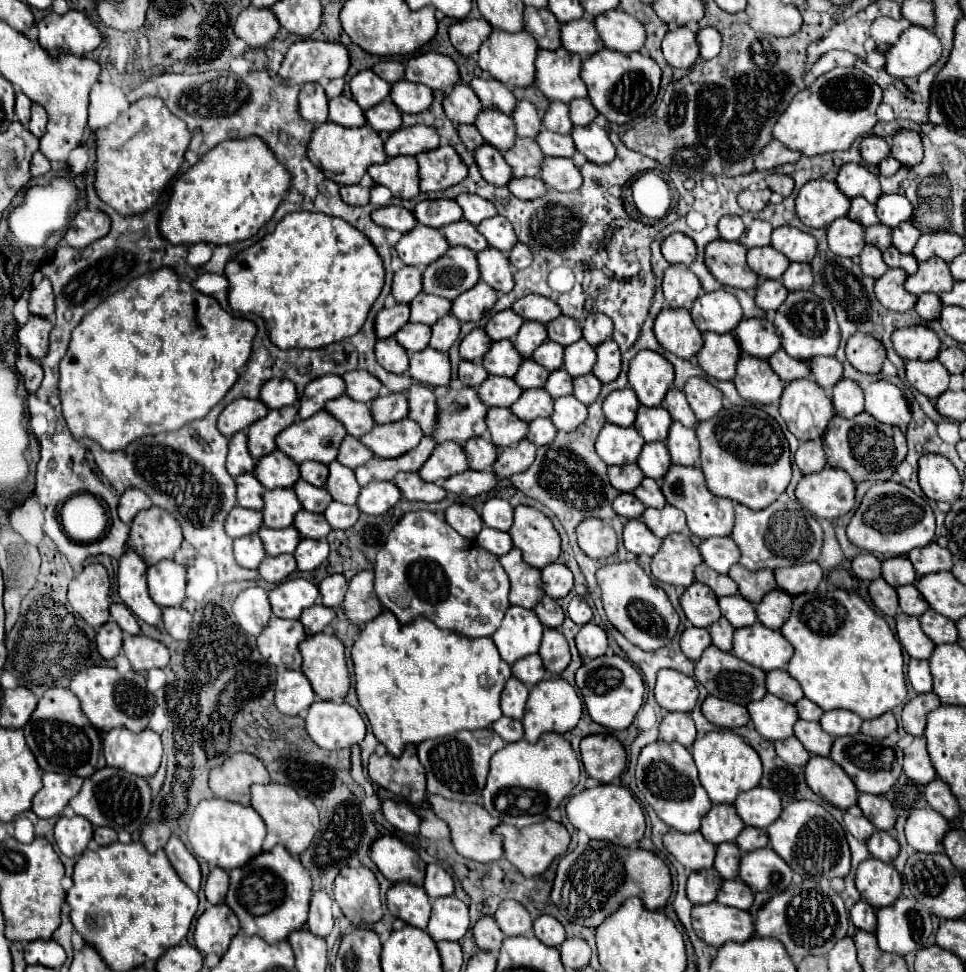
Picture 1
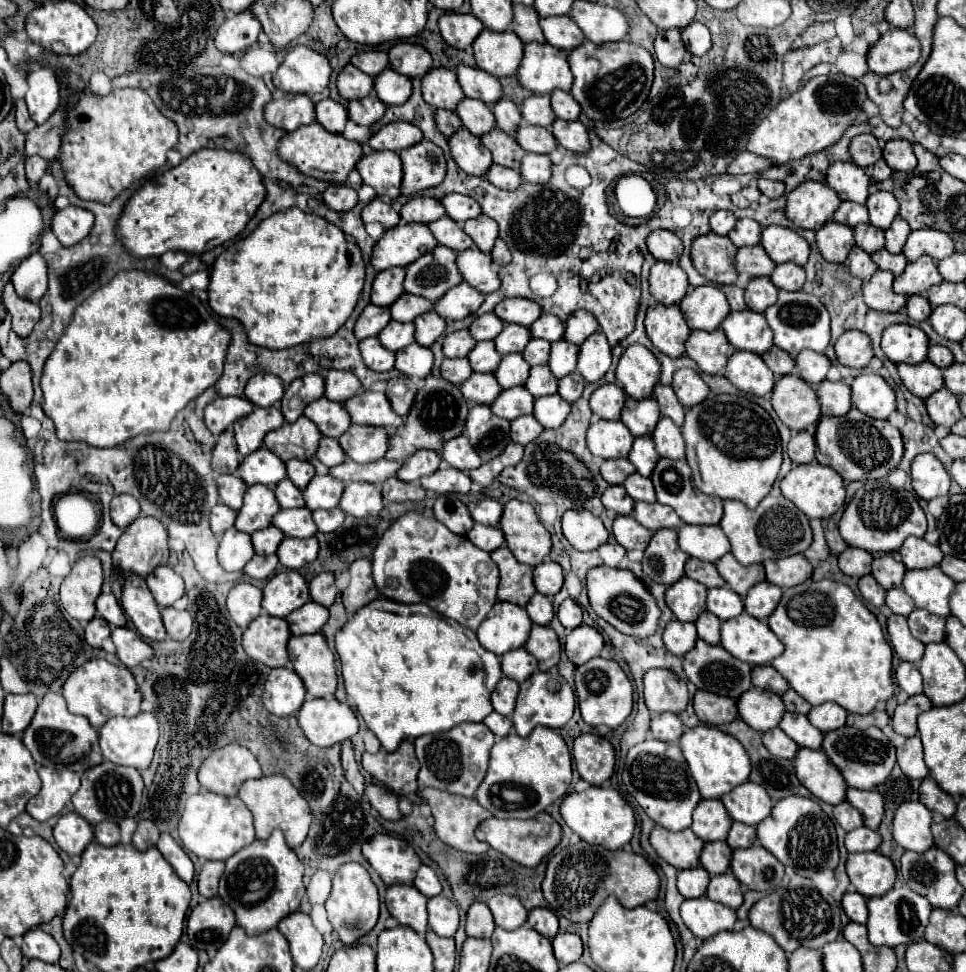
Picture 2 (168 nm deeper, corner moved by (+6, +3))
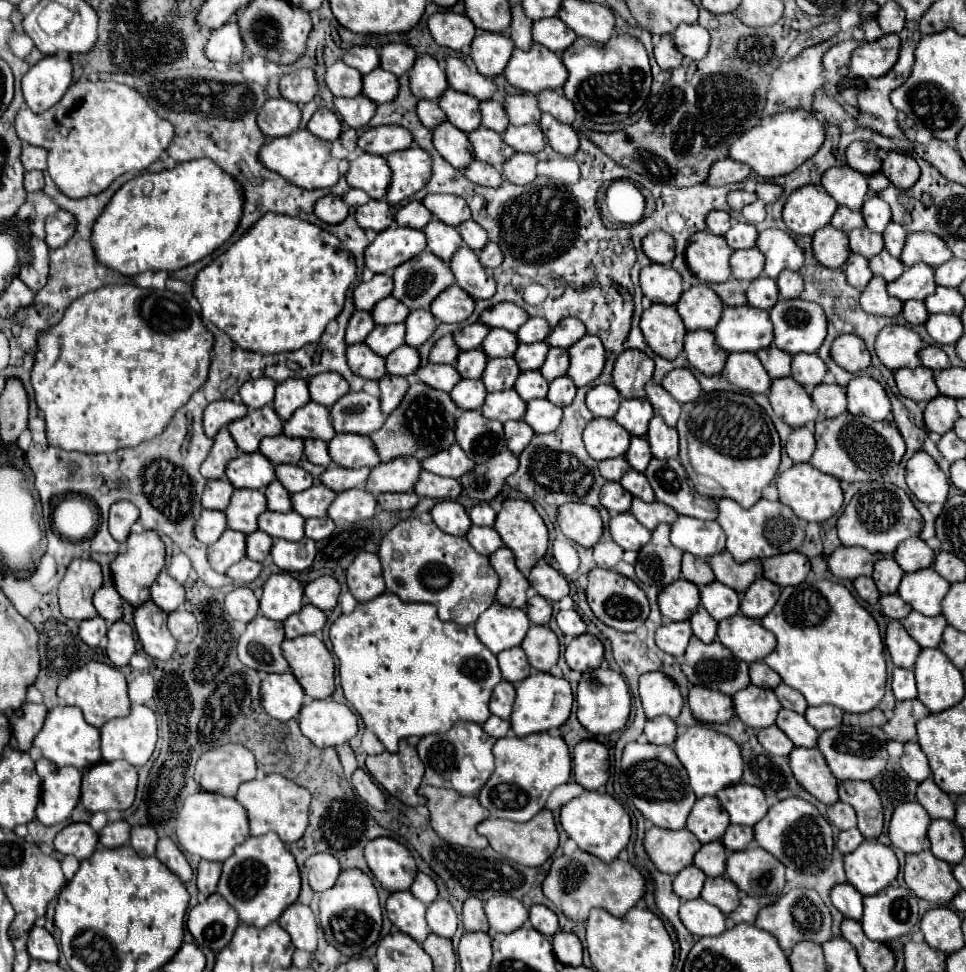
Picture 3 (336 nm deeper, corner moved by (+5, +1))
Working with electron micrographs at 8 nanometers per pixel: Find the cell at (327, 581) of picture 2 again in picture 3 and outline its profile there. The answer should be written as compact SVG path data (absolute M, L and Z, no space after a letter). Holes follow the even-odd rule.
M320 577L304 587L304 595L312 605L322 609L324 613L332 613L340 597L340 585L334 577Z

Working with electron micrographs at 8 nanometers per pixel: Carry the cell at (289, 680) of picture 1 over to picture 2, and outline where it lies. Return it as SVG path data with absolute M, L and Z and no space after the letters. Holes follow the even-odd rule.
M287 667L271 669L263 687L263 703L269 713L277 717L287 717L297 713L305 701L305 685L301 677Z

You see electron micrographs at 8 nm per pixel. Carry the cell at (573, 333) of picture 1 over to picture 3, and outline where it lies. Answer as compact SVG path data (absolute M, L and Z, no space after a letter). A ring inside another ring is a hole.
M530 317L516 333L520 343L536 343L536 341L546 341L550 335L552 327L548 325L546 319L542 317Z

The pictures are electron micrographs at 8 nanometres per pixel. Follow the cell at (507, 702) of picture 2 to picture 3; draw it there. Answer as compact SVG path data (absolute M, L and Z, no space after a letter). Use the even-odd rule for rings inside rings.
M500 681L500 685L494 687L492 699L490 699L490 711L492 711L492 715L498 715L502 719L510 719L514 699L516 699L514 685L508 683L508 681Z

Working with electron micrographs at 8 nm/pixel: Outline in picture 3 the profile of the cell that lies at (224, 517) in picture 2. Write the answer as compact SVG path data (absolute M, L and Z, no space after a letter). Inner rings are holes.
M206 509L200 515L200 523L196 523L196 537L206 543L212 545L214 541L220 539L220 535L226 529L226 515L214 509Z

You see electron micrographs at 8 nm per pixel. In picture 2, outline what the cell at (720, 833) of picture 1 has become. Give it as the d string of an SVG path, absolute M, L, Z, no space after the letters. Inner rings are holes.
M701 799L693 811L691 829L703 841L723 841L731 829L733 819L719 799Z

